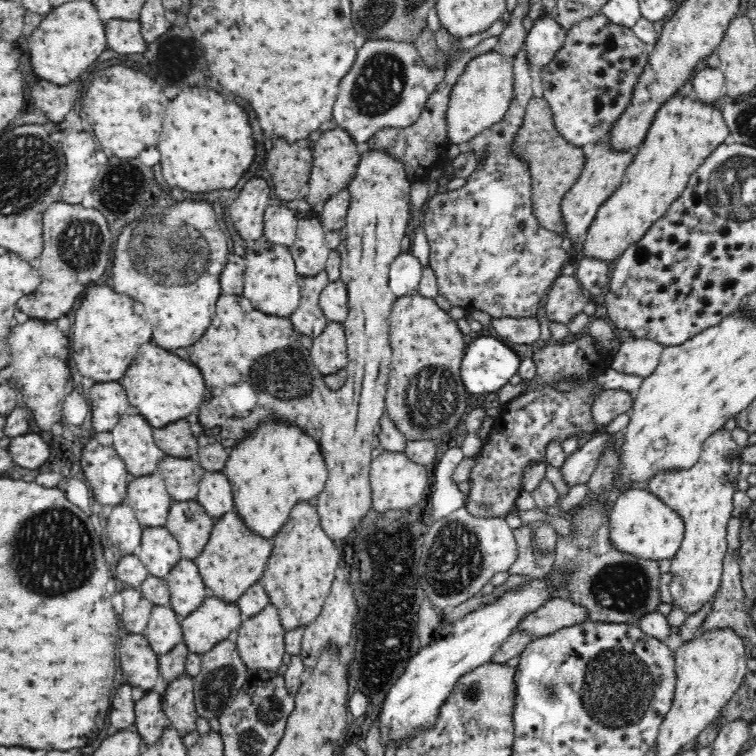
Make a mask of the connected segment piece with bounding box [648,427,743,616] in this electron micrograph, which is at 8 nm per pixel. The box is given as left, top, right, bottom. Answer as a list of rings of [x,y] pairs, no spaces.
[[[722,427],[704,442],[699,460],[693,467],[660,471],[648,481],[649,490],[678,511],[684,521],[684,538],[672,558],[670,593],[674,599],[673,608],[687,611],[687,616],[707,604],[721,586],[724,554],[728,549],[726,524],[732,518],[732,498],[738,490],[740,464],[743,463],[741,448],[732,439],[730,431]]]

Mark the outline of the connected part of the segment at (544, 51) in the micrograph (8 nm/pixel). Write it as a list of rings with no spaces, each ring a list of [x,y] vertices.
[[[544,14],[534,20],[533,26],[528,31],[525,42],[525,51],[530,68],[544,68],[564,46],[566,30],[560,26],[552,14]]]

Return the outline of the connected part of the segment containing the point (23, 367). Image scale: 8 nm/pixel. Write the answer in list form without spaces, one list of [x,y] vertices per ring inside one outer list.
[[[29,318],[20,326],[14,326],[10,332],[8,346],[14,358],[14,376],[10,386],[22,394],[24,404],[32,410],[34,420],[42,430],[50,430],[52,424],[60,422],[64,398],[74,390],[72,374],[68,368],[68,344],[70,340],[60,332],[58,326],[40,319]]]

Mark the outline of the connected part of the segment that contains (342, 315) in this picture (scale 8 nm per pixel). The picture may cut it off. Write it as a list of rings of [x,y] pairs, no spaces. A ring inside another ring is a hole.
[[[342,279],[328,282],[319,296],[319,307],[325,317],[332,322],[343,323],[349,313],[347,288]]]

